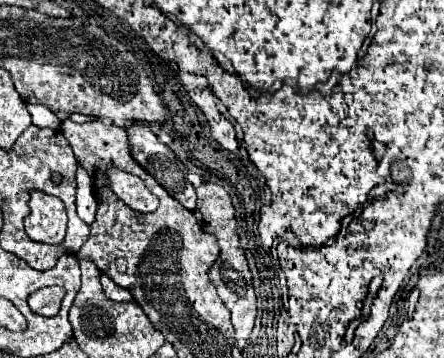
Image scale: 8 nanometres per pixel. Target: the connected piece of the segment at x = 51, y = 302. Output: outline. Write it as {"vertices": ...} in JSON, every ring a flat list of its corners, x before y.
{"vertices":[[59,286,37,290,29,296,29,308,41,316,55,316,59,312,59,304,63,296,65,296,65,288,59,288]]}

